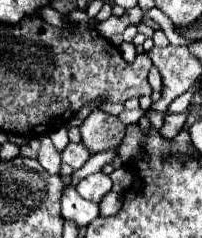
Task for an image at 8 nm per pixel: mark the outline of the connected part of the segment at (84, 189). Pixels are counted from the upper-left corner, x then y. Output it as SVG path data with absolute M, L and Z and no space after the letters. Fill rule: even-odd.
M93 173L87 179L81 179L77 185L77 193L95 203L99 203L109 191L111 191L111 179L103 173Z

